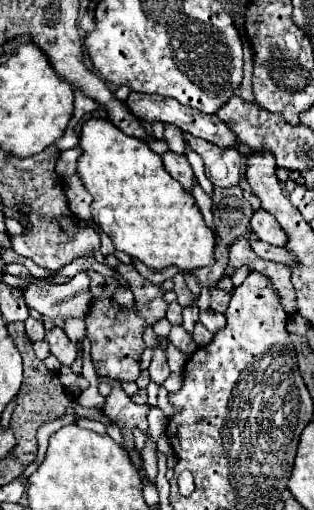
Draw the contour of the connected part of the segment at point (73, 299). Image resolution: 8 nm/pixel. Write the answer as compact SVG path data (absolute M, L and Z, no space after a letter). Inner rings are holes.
M77 274L71 282L55 286L47 280L37 280L23 290L25 302L29 308L35 308L39 314L51 320L65 318L83 318L89 312L89 276Z

